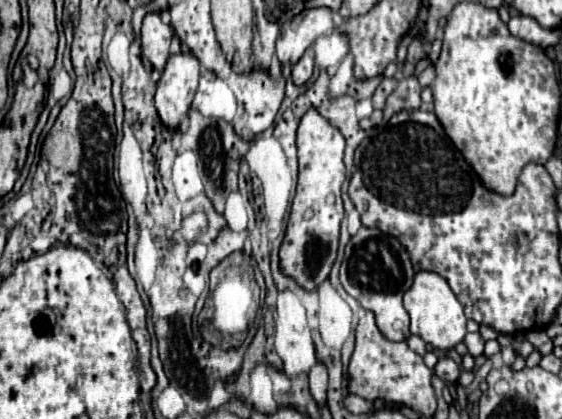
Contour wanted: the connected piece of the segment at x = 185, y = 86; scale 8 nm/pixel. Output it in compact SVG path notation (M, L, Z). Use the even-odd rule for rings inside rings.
M192 54L170 56L156 90L156 110L162 124L174 132L186 118L196 94L200 66Z

